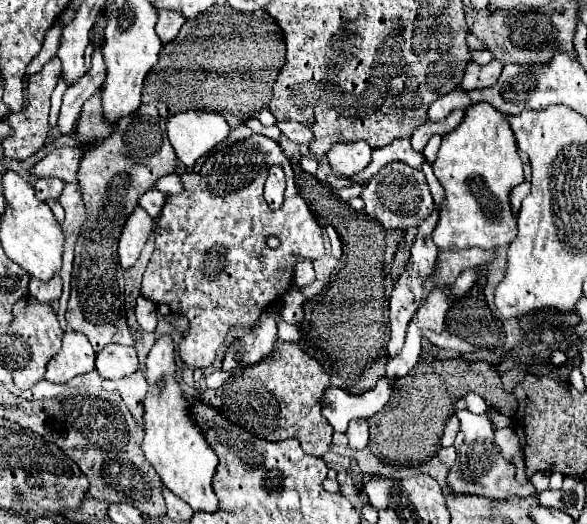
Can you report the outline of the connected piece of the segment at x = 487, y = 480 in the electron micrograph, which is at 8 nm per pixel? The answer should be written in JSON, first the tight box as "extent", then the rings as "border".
{"extent":[448,410,536,500],"border":[[[468,410],[456,412],[460,420],[460,430],[454,442],[458,460],[454,464],[454,470],[448,472],[448,488],[460,494],[478,494],[492,500],[504,500],[510,496],[530,496],[536,494],[532,484],[520,486],[514,480],[514,468],[502,458],[496,442],[494,442],[494,428],[490,420],[484,414],[472,414]]]}

